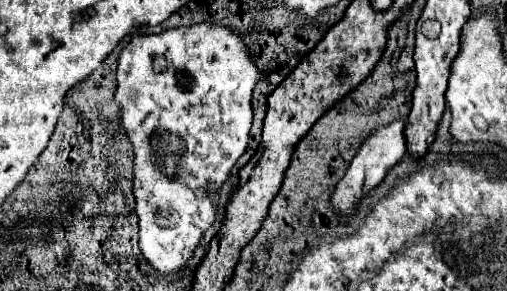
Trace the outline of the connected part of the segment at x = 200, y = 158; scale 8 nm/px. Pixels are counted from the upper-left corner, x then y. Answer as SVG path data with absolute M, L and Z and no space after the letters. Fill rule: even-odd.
M198 24L198 26L188 26L188 28L172 28L172 30L164 30L160 34L152 34L152 36L134 36L130 40L130 44L122 50L120 60L118 60L118 88L116 88L116 102L122 108L122 122L124 128L128 132L128 138L134 146L134 196L136 196L136 214L138 214L138 226L140 226L140 250L144 254L144 258L150 262L150 266L160 272L160 274L172 274L182 270L188 260L192 258L202 234L214 224L216 220L216 204L218 204L218 190L222 188L222 184L226 182L232 166L236 164L236 160L244 154L246 146L248 146L248 132L252 126L252 106L250 106L250 98L252 98L252 90L254 84L260 80L260 70L254 66L254 62L250 62L250 54L246 52L246 46L242 44L242 40L226 26L214 26L214 24ZM202 190L202 194L198 196L196 192Z

